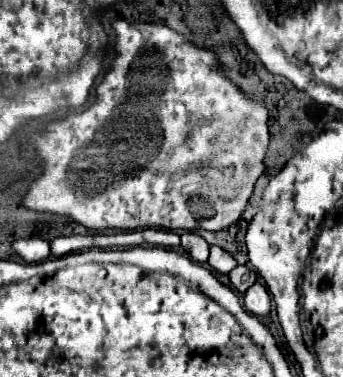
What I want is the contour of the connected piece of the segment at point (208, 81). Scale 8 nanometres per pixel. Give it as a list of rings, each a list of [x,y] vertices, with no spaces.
[[[126,20],[114,22],[114,30],[118,34],[116,50],[118,58],[112,64],[112,70],[104,76],[102,84],[98,86],[98,98],[96,104],[80,114],[68,114],[62,120],[50,122],[48,128],[34,138],[34,152],[44,160],[44,172],[40,178],[36,178],[26,196],[24,206],[30,210],[40,212],[54,212],[54,214],[66,214],[74,218],[76,222],[90,226],[90,228],[126,228],[126,230],[138,230],[138,228],[166,228],[166,230],[222,230],[230,224],[234,224],[248,198],[252,196],[256,180],[264,172],[264,154],[268,148],[268,110],[262,100],[250,100],[246,98],[224,74],[216,68],[214,54],[208,50],[202,50],[184,38],[170,30],[168,26],[156,26],[156,24],[128,24]]]

